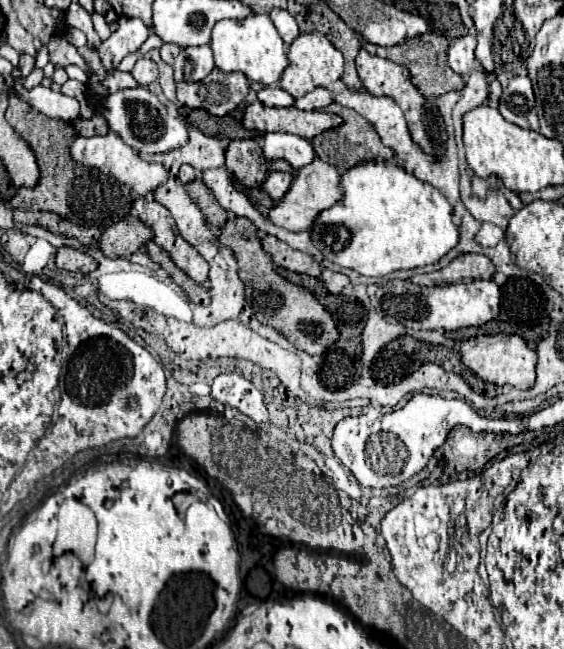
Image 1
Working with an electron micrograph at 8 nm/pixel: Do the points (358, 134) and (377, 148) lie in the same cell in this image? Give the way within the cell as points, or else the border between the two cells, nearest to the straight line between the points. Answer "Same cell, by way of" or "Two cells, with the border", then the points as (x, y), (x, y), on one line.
Same cell, by way of (369, 137)

